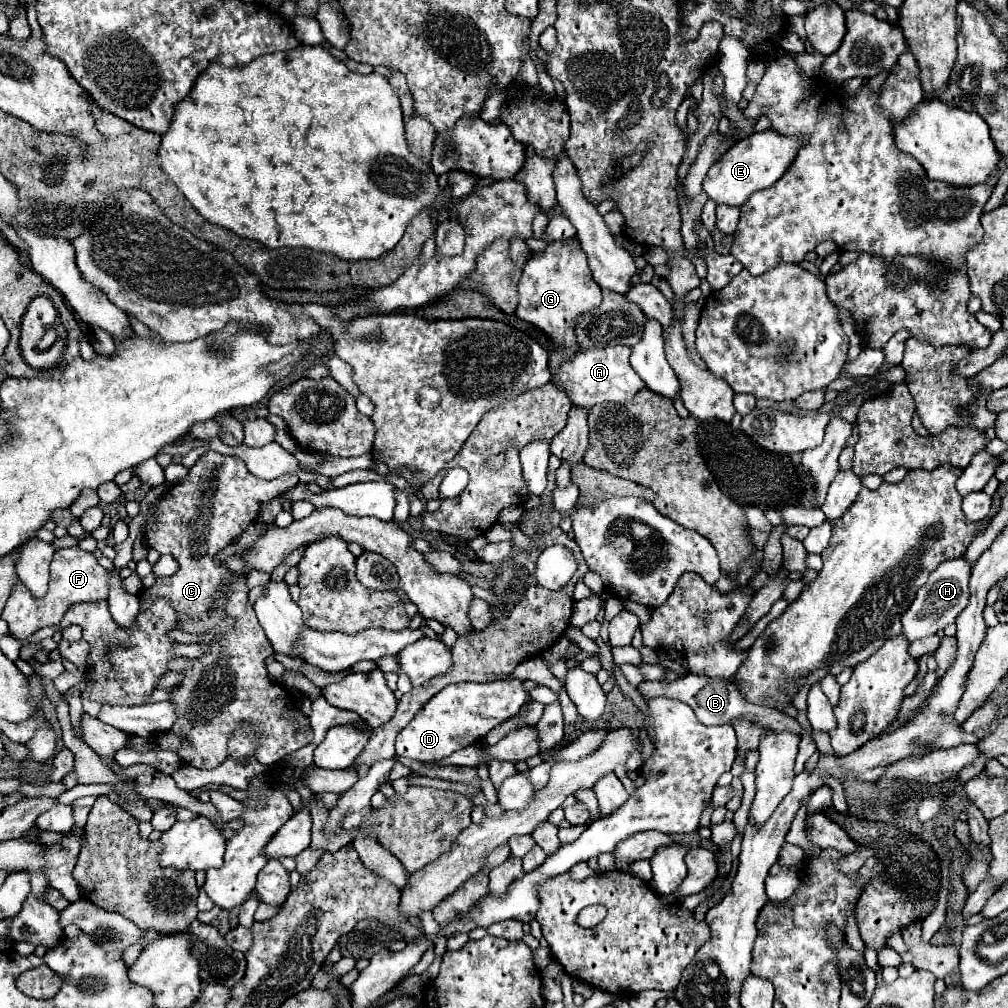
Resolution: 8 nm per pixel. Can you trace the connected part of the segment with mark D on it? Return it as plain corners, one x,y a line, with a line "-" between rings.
495,680
487,684
461,682
435,694
415,718
397,734
397,754
421,762
437,762
453,752
481,742
489,730
515,716
527,702
527,692
519,680

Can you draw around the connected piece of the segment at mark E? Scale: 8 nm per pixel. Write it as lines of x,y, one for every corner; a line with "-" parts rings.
763,130
755,132
749,138
743,138
737,142
737,146
731,146
719,162
715,162
705,180
703,180
703,190
711,200
717,204
727,204
727,206
741,206
749,200
749,196
757,190
765,190
773,186
787,170
791,160
795,158
801,142
795,138
783,138
781,134
773,134
773,130

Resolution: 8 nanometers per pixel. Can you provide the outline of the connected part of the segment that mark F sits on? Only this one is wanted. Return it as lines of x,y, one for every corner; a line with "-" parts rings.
79,546
55,550
53,562
51,562
51,580
49,580
47,596
37,600
31,596
31,592
21,582
17,582
13,586
9,600
5,602
1,618
9,624
11,636
15,636
17,640
27,640
39,628
57,626
63,620
69,606
73,606
73,604
107,600
107,594
109,594
107,578
109,578
109,572
103,566
99,566
97,558
89,552
83,552

